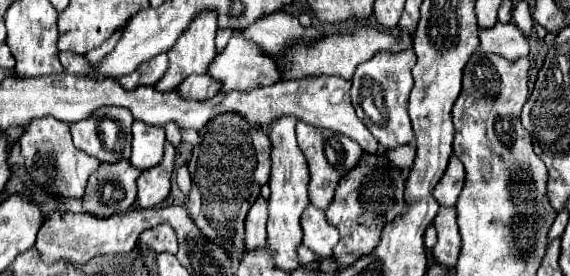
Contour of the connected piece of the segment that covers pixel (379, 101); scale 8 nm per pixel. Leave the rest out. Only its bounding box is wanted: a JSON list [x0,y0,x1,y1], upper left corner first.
[352,50,416,150]

